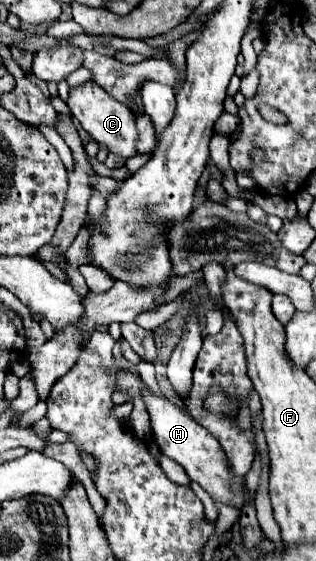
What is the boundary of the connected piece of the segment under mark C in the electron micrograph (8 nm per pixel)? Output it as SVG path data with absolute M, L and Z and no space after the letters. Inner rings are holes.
M87 81L85 85L71 89L69 91L69 101L67 101L73 117L81 123L81 127L103 147L107 147L109 153L121 157L123 161L131 159L137 151L137 127L135 127L135 115L129 107L125 107L123 103L111 99L111 95L107 95L107 91L103 91L103 87L99 87L97 83Z

